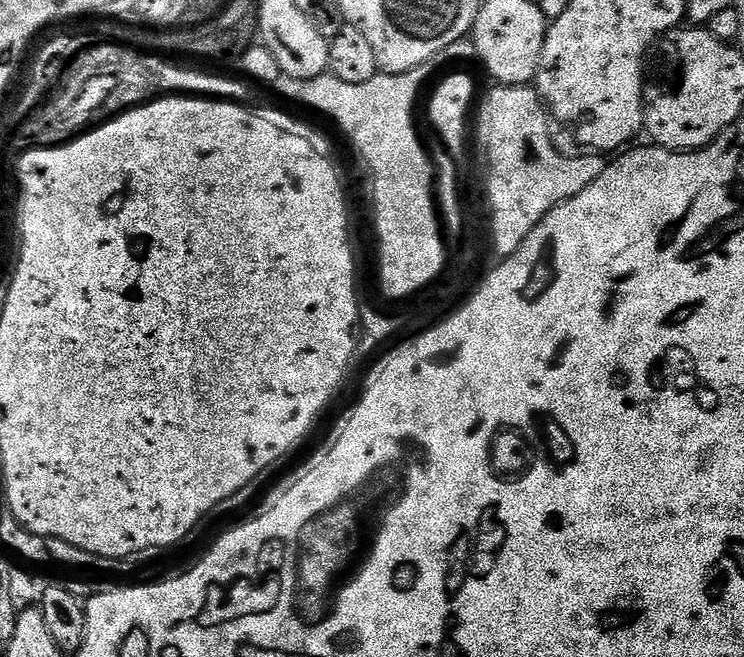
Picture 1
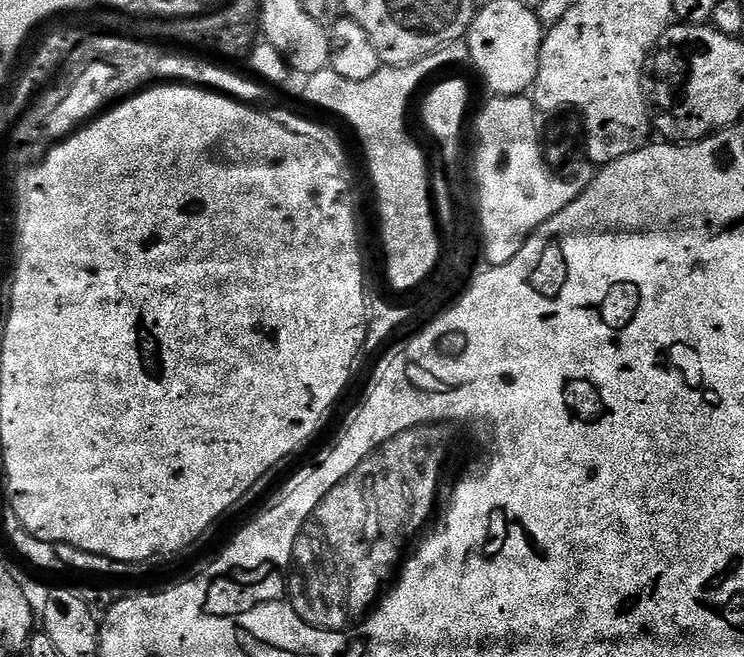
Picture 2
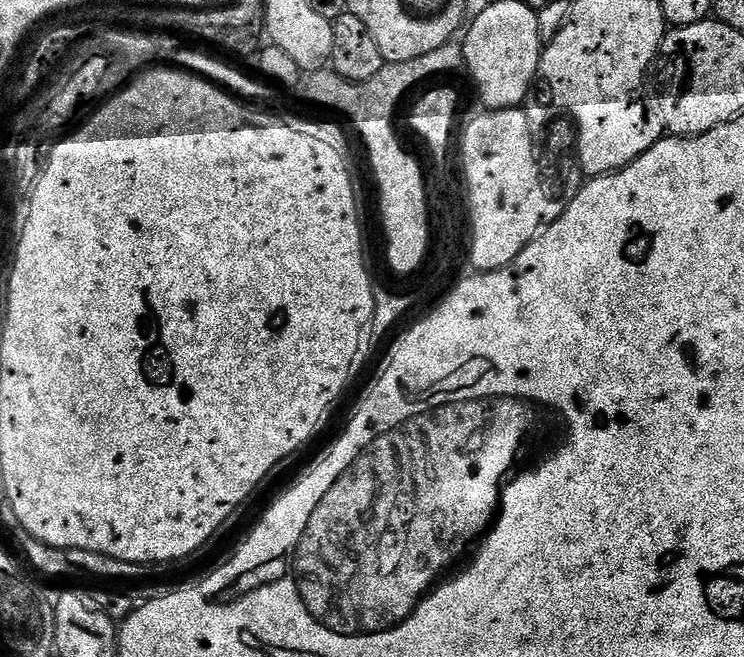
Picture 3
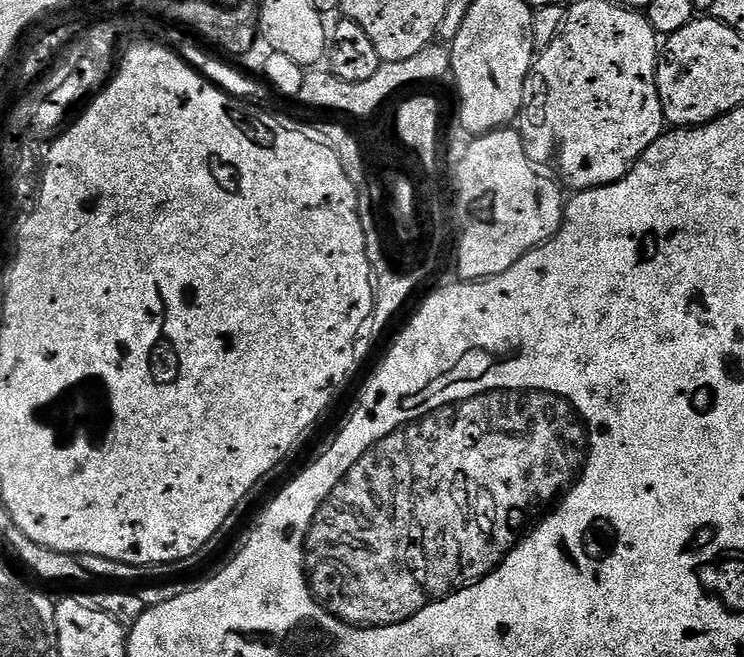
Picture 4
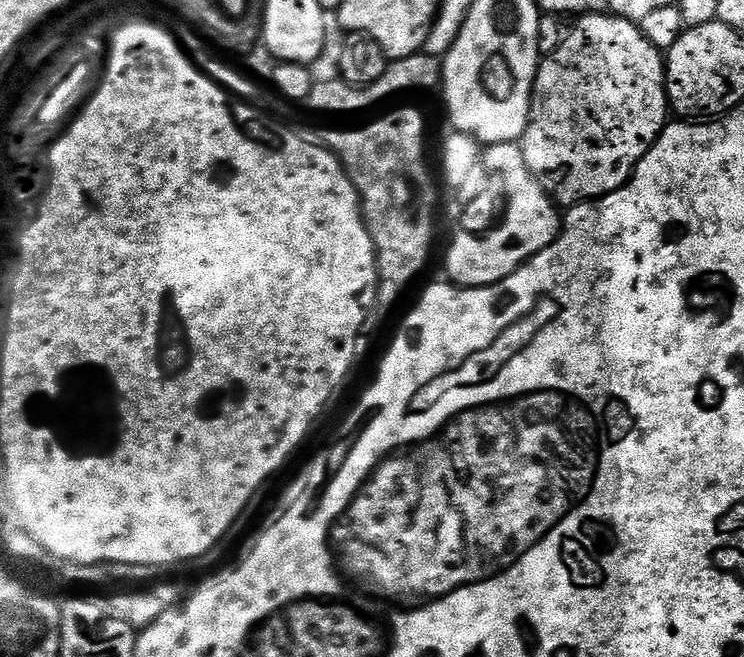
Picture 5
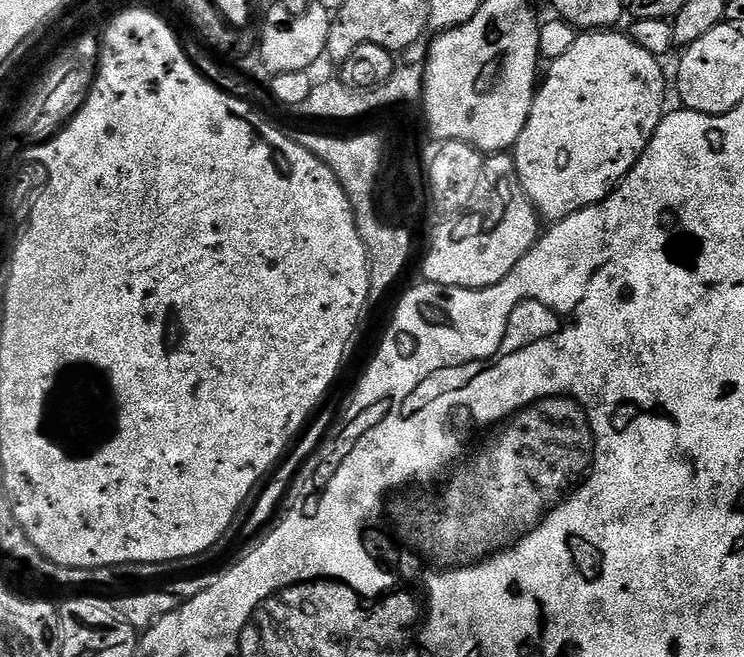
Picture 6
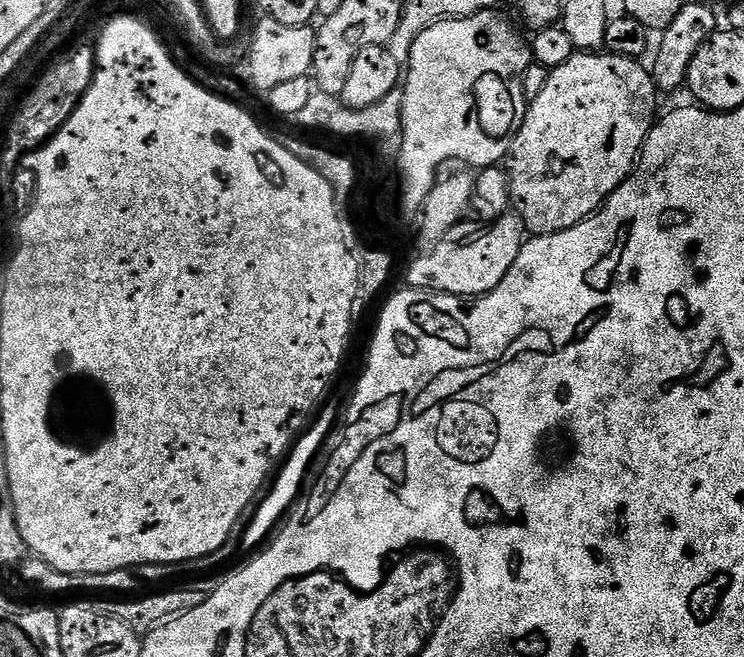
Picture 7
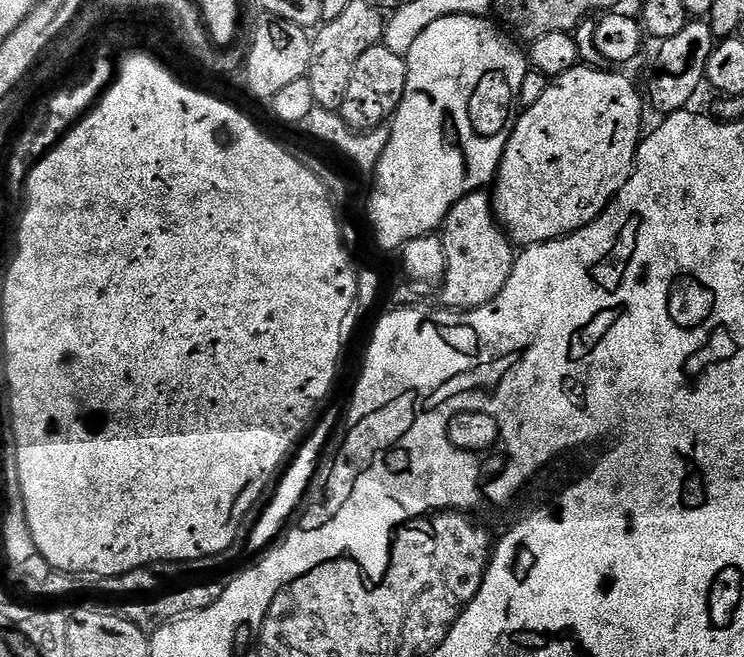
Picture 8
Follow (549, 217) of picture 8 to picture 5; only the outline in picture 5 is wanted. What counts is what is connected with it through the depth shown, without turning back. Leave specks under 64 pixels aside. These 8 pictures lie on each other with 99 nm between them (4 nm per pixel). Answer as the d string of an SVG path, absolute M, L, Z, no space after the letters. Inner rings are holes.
M585 14L573 24L576 25L567 29L560 49L557 52L545 55L541 59L540 67L536 69L536 82L532 89L532 110L528 117L526 130L519 141L530 174L543 186L544 191L552 197L553 201L559 202L561 205L564 203L564 206L575 206L581 202L598 200L601 196L609 196L614 190L618 190L623 184L627 184L637 162L648 153L653 142L660 136L660 131L670 120L668 91L664 88L665 57L662 55L661 49L653 46L642 35L639 23L623 20L615 14Z

